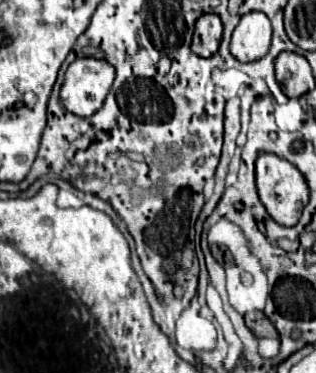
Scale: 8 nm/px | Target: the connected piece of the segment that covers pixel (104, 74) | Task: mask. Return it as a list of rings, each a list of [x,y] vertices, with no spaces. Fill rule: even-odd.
[[[79,57],[75,59],[61,87],[63,107],[79,117],[89,117],[97,113],[113,85],[115,67],[105,59]]]

